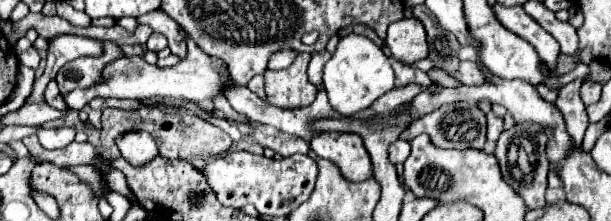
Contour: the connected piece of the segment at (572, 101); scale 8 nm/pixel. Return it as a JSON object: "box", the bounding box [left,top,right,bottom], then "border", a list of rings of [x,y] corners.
{"box":[556,80,588,152],"border":[[[574,80],[566,86],[562,86],[558,92],[558,100],[556,100],[558,110],[562,112],[562,116],[566,120],[566,132],[572,138],[570,152],[582,144],[584,132],[588,128],[588,116],[584,110],[584,102],[580,98],[580,86],[582,86],[582,80]]]}

